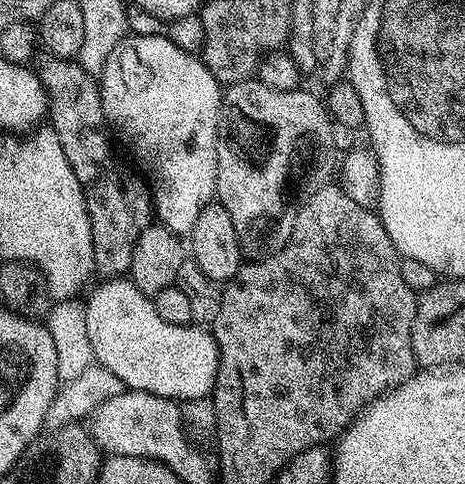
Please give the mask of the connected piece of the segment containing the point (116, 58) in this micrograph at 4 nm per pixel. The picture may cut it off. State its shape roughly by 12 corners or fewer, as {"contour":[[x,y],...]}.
{"contour":[[162,34],[125,35],[104,119],[191,233],[216,194],[222,85]]}

